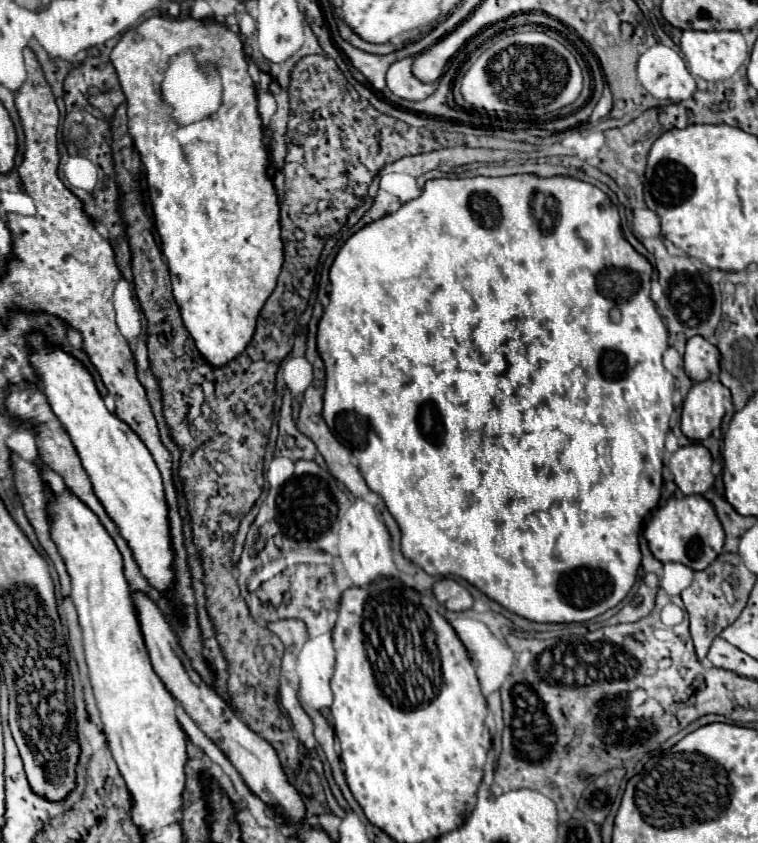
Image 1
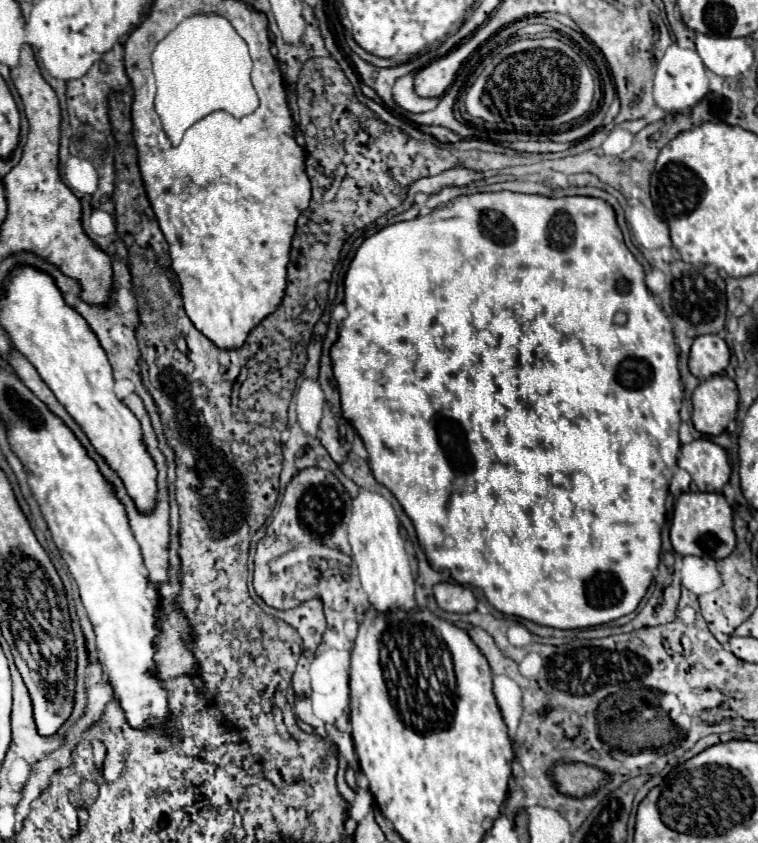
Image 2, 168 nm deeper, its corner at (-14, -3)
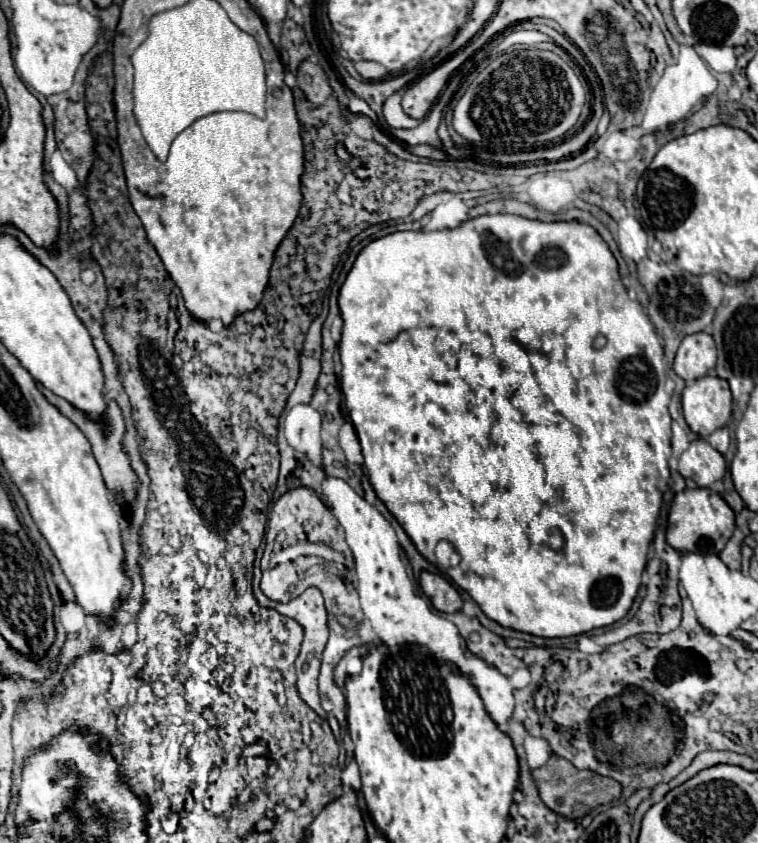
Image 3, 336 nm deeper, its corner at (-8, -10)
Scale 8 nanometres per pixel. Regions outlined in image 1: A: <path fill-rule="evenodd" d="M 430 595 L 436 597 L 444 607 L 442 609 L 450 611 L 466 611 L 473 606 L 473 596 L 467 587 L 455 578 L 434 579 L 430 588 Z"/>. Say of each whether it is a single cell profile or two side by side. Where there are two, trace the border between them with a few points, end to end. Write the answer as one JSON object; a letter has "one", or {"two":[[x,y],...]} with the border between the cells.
{"A":"one"}

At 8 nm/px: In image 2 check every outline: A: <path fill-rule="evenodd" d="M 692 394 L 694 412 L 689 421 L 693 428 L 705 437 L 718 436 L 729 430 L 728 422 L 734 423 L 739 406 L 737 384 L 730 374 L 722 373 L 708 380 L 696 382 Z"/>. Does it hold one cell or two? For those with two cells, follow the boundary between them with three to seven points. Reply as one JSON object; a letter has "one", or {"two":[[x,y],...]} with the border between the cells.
{"A":"one"}

